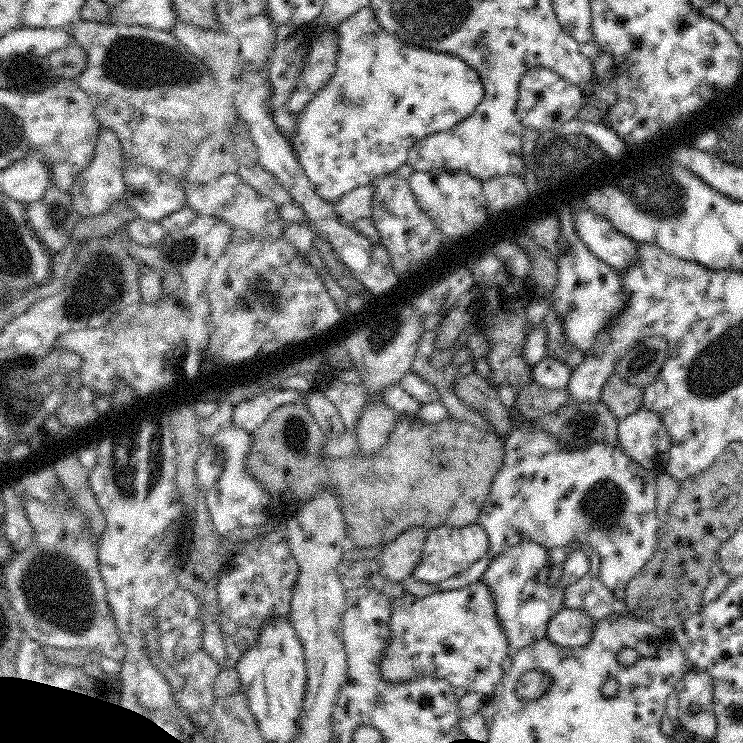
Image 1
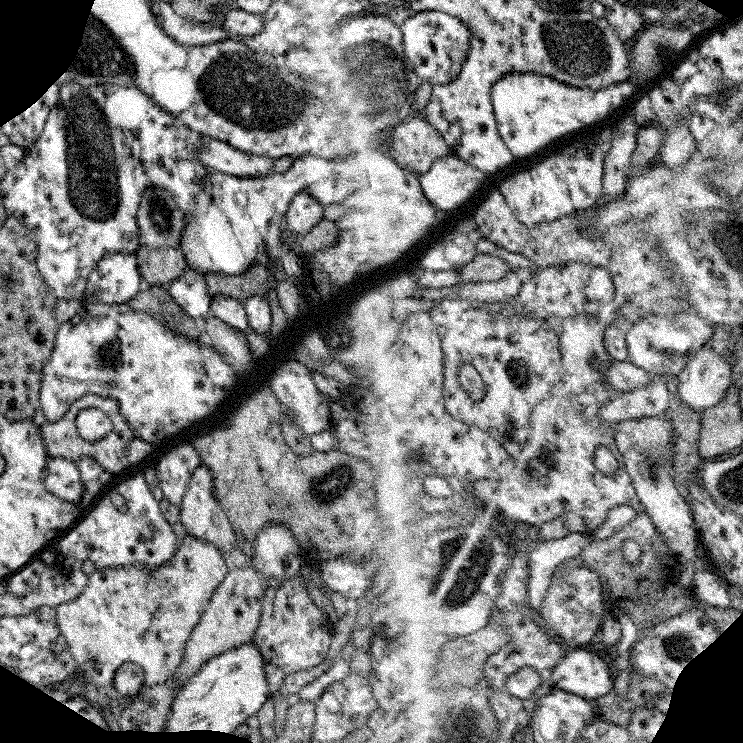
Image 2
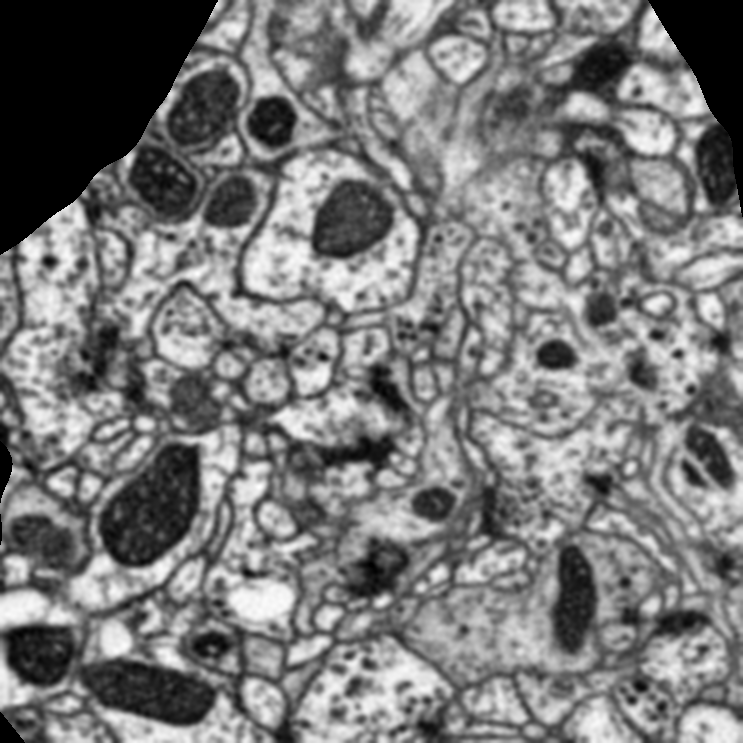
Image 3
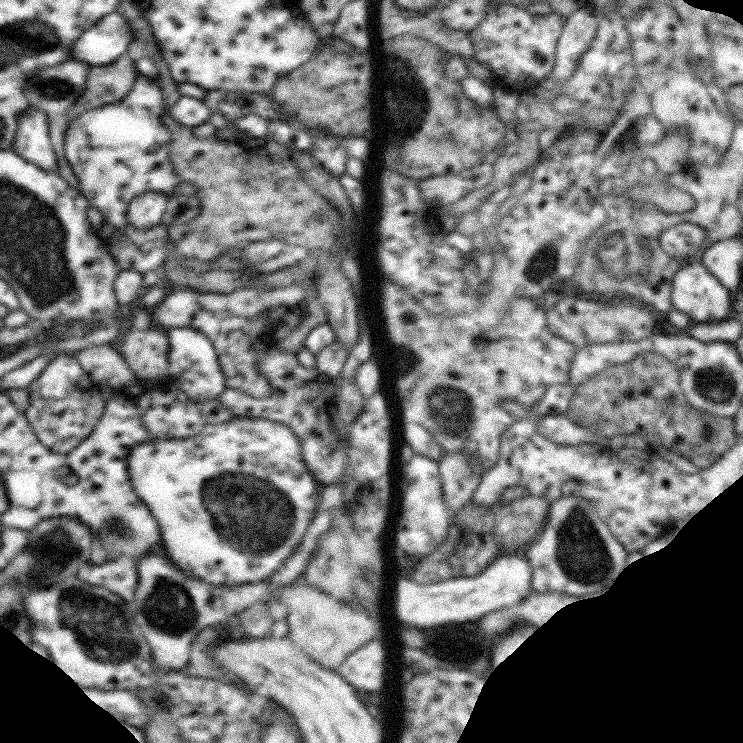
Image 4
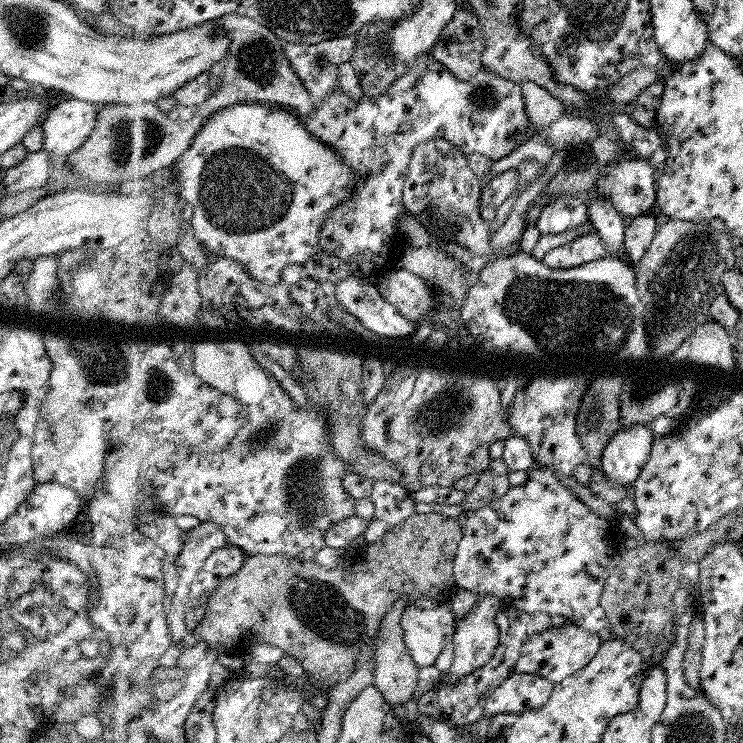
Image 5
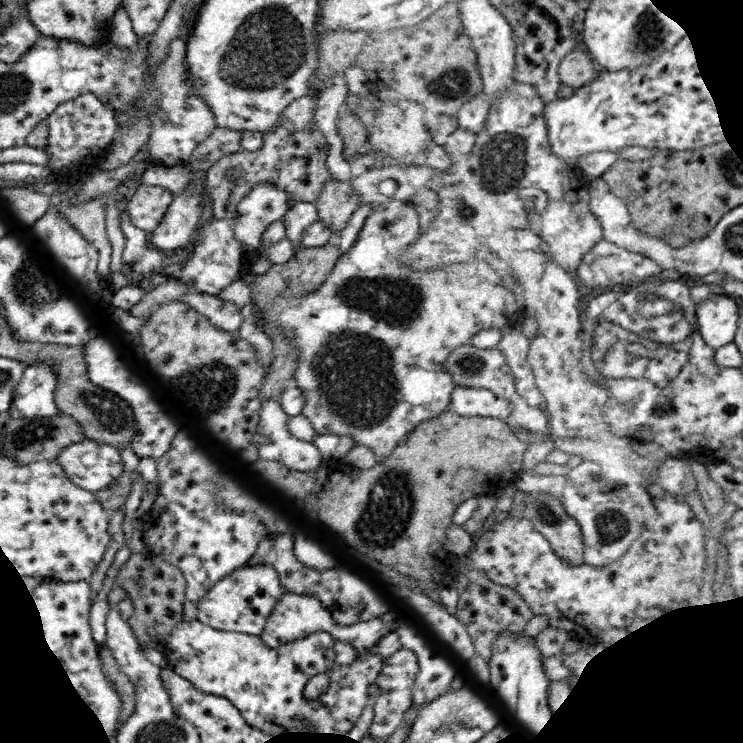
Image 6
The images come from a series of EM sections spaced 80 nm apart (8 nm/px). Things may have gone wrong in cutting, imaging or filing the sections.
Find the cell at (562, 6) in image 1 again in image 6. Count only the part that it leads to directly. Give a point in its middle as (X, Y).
(8, 46)

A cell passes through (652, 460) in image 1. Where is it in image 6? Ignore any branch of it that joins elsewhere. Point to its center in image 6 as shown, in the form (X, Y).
(93, 467)

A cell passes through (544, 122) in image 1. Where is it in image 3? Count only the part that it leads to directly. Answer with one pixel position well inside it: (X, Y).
(187, 333)

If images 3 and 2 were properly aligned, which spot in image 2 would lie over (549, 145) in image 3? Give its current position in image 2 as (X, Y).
(717, 301)

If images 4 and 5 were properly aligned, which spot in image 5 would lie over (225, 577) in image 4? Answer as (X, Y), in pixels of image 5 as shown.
(231, 119)

